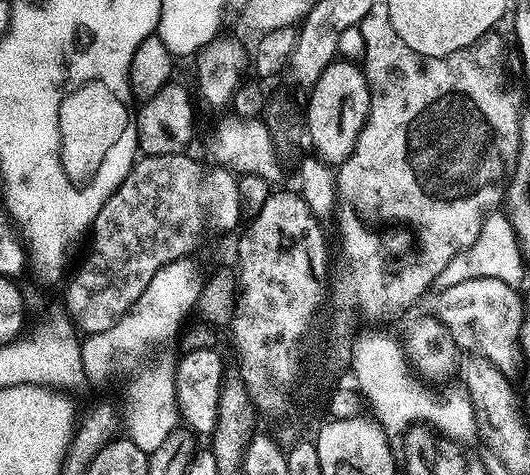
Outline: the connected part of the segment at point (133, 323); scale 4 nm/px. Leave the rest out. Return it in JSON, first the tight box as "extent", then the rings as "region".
{"extent":[81,257,203,453],"region":[[[186,257],[161,267],[139,299],[130,306],[129,311],[117,323],[103,332],[86,334],[81,345],[85,378],[90,384],[109,383],[112,379],[125,383],[121,387],[121,411],[119,407],[123,427],[125,423],[124,434],[132,443],[139,445],[139,449],[147,453],[159,449],[159,445],[163,445],[163,441],[167,441],[169,434],[178,430],[179,427],[177,398],[175,397],[178,356],[173,355],[169,346],[172,343],[174,346],[175,340],[182,334],[181,321],[188,315],[189,310],[193,311],[198,306],[200,301],[203,276],[201,277],[200,269],[192,261],[192,258]]]}

